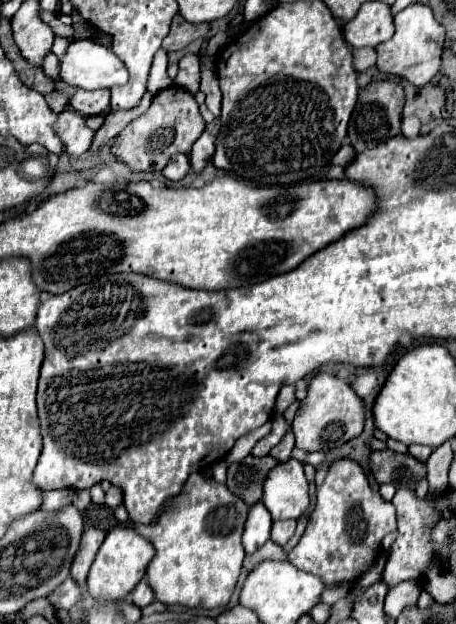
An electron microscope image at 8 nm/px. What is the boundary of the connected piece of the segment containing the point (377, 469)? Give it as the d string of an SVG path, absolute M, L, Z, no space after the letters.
M390 449L372 451L368 467L380 485L392 483L394 487L404 485L408 489L414 489L416 481L426 477L426 465L424 463L414 461L414 457L410 457L410 455L394 453Z

